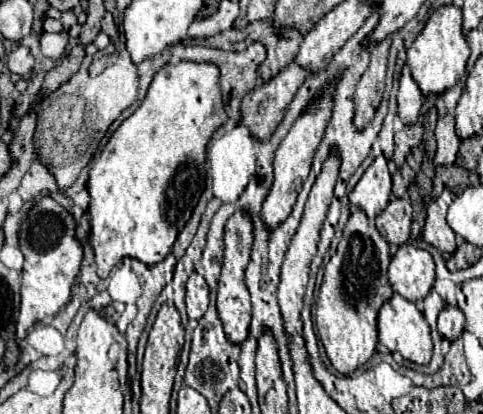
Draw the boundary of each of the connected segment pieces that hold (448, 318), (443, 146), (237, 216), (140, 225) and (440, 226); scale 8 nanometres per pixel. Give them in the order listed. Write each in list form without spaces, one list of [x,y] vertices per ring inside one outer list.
[[[445,306],[439,314],[437,326],[439,326],[439,334],[453,342],[465,330],[465,316],[457,306]]]
[[[451,114],[439,116],[437,128],[435,128],[435,138],[437,138],[437,154],[435,154],[433,162],[437,166],[453,164],[461,138],[455,134],[455,118]]]
[[[235,212],[225,226],[225,260],[217,290],[217,314],[219,320],[223,322],[227,340],[237,346],[247,340],[249,322],[251,322],[251,300],[249,300],[249,290],[245,286],[245,268],[249,264],[251,246],[253,246],[253,224],[249,216],[245,216],[245,212]]]
[[[179,60],[175,64],[167,62],[155,74],[145,100],[113,132],[101,150],[99,160],[89,170],[87,190],[91,194],[91,244],[95,250],[97,274],[101,278],[109,276],[111,268],[125,256],[139,258],[141,262],[153,266],[171,252],[171,246],[179,234],[179,226],[191,218],[191,212],[197,206],[205,186],[203,164],[207,142],[211,140],[213,132],[225,124],[225,120],[227,114],[221,102],[219,68],[215,64]]]
[[[445,190],[427,206],[427,222],[423,226],[423,240],[433,244],[441,254],[453,254],[457,248],[455,232],[445,222],[447,206],[451,204],[451,192]]]

